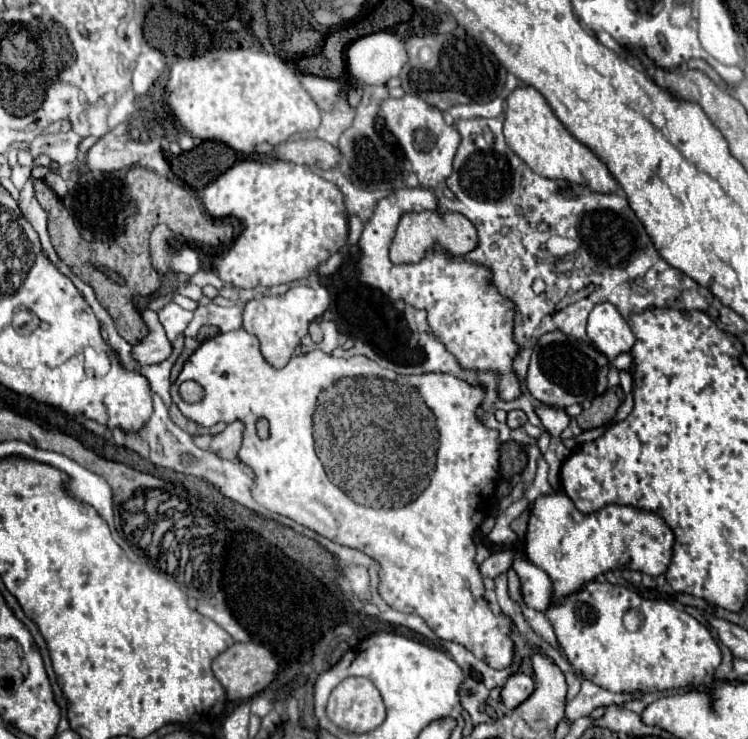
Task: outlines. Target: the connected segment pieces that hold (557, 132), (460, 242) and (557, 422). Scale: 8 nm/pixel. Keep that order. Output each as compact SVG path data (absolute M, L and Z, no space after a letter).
M518 87L506 99L506 121L504 121L504 137L510 149L538 175L546 179L566 179L570 183L586 185L598 193L616 191L616 181L608 173L606 165L580 141L576 141L560 119L550 109L548 101L534 87Z
M424 211L414 215L408 213L400 219L400 225L396 229L396 237L390 247L390 259L394 263L416 263L424 257L426 249L432 243L440 243L454 257L464 257L466 253L474 251L474 247L478 247L478 233L474 231L474 225L460 213L442 213L442 211L432 213Z
M542 405L536 409L536 415L540 419L540 423L544 425L544 429L552 435L552 437L560 437L560 433L568 427L570 423L570 415L560 409L560 407L552 407L552 405Z

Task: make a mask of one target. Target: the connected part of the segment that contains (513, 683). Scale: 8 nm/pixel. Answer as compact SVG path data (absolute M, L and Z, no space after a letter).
M514 673L502 687L502 703L508 709L516 709L534 693L534 679L524 673Z

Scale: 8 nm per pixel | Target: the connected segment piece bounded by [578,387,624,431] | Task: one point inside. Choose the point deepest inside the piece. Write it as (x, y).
(603, 408)

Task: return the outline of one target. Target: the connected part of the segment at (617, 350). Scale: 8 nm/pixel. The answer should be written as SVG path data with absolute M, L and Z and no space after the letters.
M600 303L592 309L588 317L588 337L598 347L598 351L602 351L610 361L614 361L620 353L628 353L636 341L628 323L624 321L624 317L618 313L618 309L612 303Z

